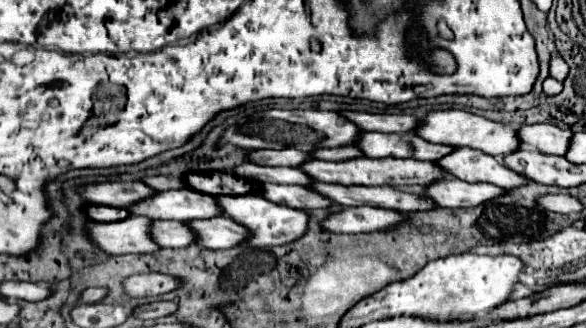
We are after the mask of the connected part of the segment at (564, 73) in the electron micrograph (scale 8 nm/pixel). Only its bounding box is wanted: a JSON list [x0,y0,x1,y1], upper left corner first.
[550,49,570,83]

